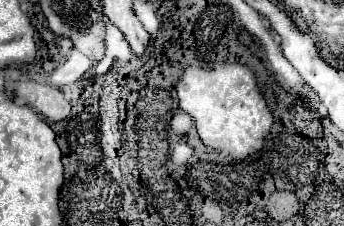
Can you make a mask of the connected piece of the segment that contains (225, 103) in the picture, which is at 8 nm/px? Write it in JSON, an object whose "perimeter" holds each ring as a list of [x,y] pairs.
{"perimeter":[[[205,62],[190,67],[176,85],[180,107],[196,121],[204,145],[224,151],[234,159],[246,159],[260,151],[264,137],[272,127],[272,113],[256,87],[254,73],[239,62]]]}

